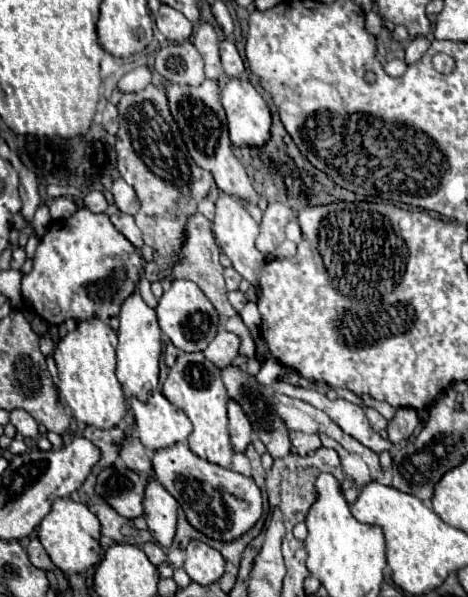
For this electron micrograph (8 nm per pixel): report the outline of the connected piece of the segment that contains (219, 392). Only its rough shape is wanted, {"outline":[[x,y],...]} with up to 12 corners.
{"outline":[[181,353],[163,395],[193,423],[189,449],[229,467],[221,369]]}

